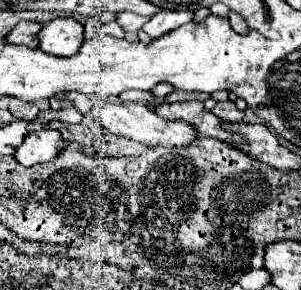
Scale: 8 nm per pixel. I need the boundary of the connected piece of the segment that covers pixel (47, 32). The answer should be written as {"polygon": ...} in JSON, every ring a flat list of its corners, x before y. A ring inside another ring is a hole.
{"polygon":[[59,17,39,31,39,49,57,57,71,57,83,43,83,25,73,17]]}

